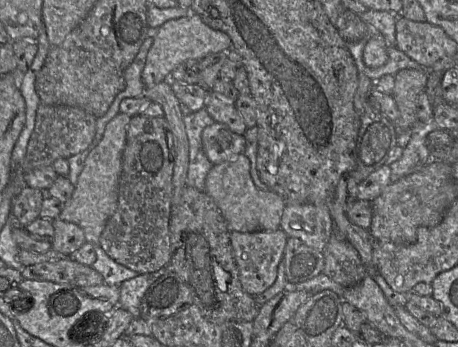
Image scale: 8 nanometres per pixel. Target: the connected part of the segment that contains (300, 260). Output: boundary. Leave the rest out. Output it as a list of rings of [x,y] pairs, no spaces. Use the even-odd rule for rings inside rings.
[[[288,237],[283,260],[285,273],[291,283],[305,282],[323,273],[322,252],[307,246],[298,238]]]

